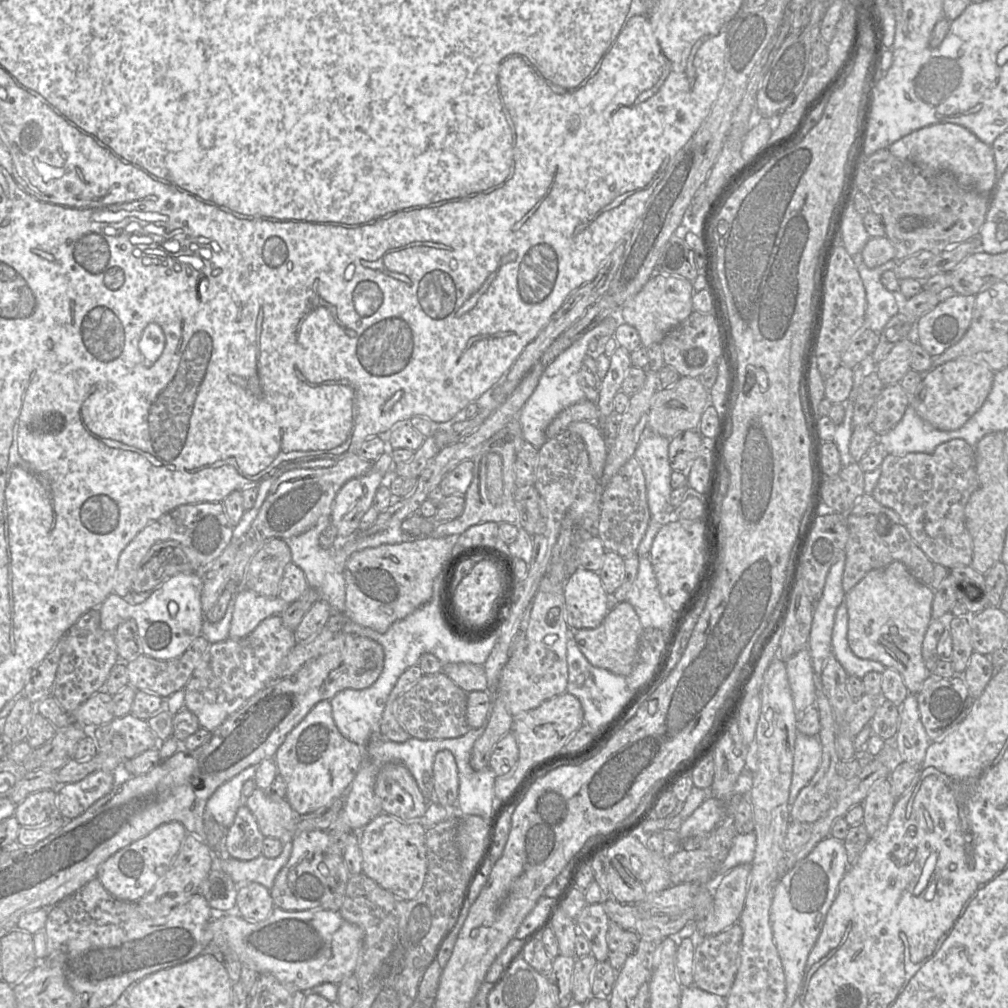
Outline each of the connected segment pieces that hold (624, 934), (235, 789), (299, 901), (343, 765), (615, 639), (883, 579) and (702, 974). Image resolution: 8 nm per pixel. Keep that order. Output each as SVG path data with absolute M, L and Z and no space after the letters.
M610 921L607 932L608 962L619 971L626 959L633 954L639 945L640 937L631 930L625 930L617 923Z
M250 766L222 784L207 801L206 816L212 817L226 832L243 804L242 786L247 780L254 778L256 767Z
M311 830L296 834L286 865L277 874L270 893L275 907L287 911L326 909L338 911L343 903L350 874L342 854L336 849L328 831Z
M323 700L287 734L274 760L287 784L287 801L298 814L306 815L346 794L363 763L364 749L342 736L335 725L330 700Z
M627 601L618 603L614 609L608 612L597 628L571 630L579 649L593 666L624 677L630 675L644 630L634 607L630 603Z
M894 561L883 568L869 571L845 595L848 611L848 643L852 652L859 658L877 661L886 668L893 668L903 678L909 694L917 694L930 672L922 657L922 643L927 628L932 621L934 590L916 580L905 565Z
M739 923L708 937L700 937L694 952L693 985L726 998L734 982L738 966L743 931Z

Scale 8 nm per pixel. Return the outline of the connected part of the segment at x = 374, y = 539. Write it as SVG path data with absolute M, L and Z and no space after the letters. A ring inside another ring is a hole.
M331 514L330 516L322 516L313 527L285 541L291 550L291 562L303 570L309 587L318 592L320 597L319 600L325 600L329 603L334 613L344 613L345 610L346 583L344 568L346 561L354 552L366 548L375 548L383 544L399 544L420 538L410 536L402 530L401 526L393 526L372 536L361 536L361 531L358 530L355 536L349 539L339 539L338 537L333 547L330 549L323 549L319 545L319 536L330 523Z

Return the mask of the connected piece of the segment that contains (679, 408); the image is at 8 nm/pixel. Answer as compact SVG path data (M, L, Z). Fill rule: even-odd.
M680 377L673 385L659 388L653 395L648 415L647 430L666 438L686 430L698 429L701 416L710 404L710 393L698 378Z

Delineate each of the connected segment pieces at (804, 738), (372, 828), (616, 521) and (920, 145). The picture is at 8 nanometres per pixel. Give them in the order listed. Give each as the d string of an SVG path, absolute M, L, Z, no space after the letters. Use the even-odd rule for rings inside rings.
M797 733L794 744L793 770L788 798L789 808L795 802L799 792L817 772L821 761L821 744L817 736Z
M382 812L357 833L362 854L362 873L401 900L412 900L421 892L427 873L426 827L420 821L405 821Z
M632 457L603 487L596 535L601 539L606 551L616 552L624 558L631 557L645 535L649 520L644 473L638 460Z
M938 123L923 127L894 142L888 149L895 157L916 164L925 177L950 172L964 188L988 196L995 189L996 164L992 147L958 124Z

